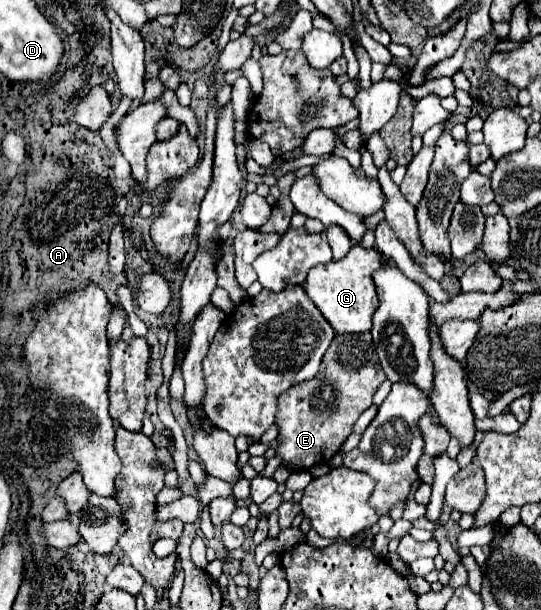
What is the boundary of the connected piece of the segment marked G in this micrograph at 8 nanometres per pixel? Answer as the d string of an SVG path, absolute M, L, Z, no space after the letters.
M354 244L342 260L320 264L318 268L312 268L312 272L308 274L304 290L338 334L370 332L372 316L378 308L378 294L372 274L380 270L384 262L386 256L378 248L362 248L360 244Z

